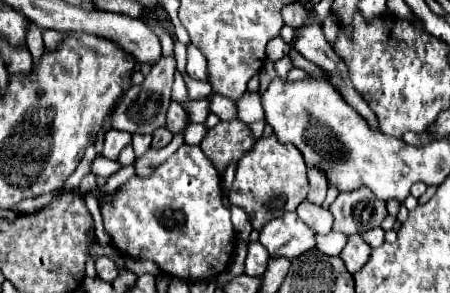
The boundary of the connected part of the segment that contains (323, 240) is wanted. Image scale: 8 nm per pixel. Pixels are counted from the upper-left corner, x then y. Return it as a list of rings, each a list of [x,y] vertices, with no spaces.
[[[327,233],[327,235],[317,235],[317,249],[325,255],[339,255],[341,247],[345,247],[347,237],[341,233]]]

